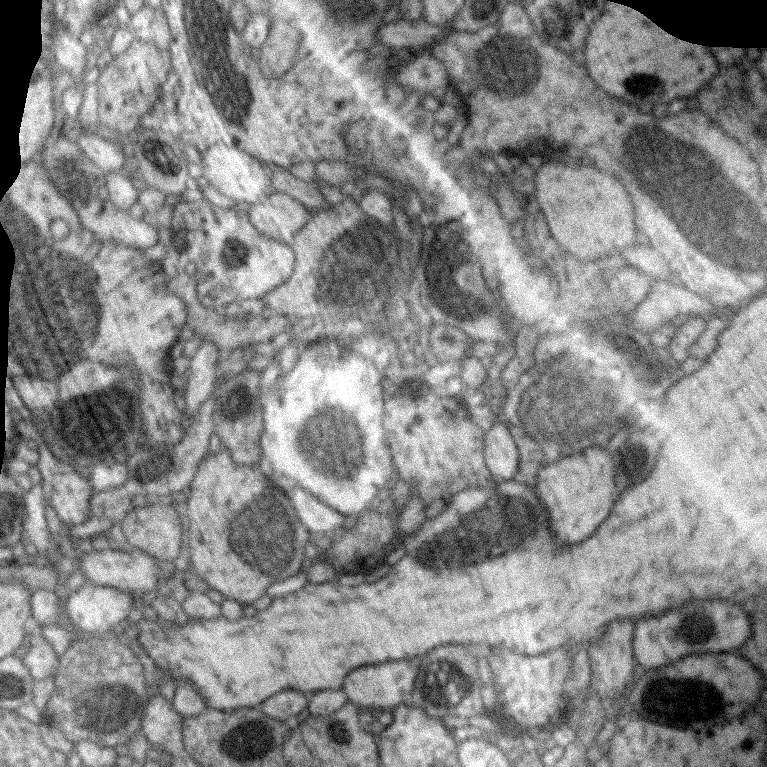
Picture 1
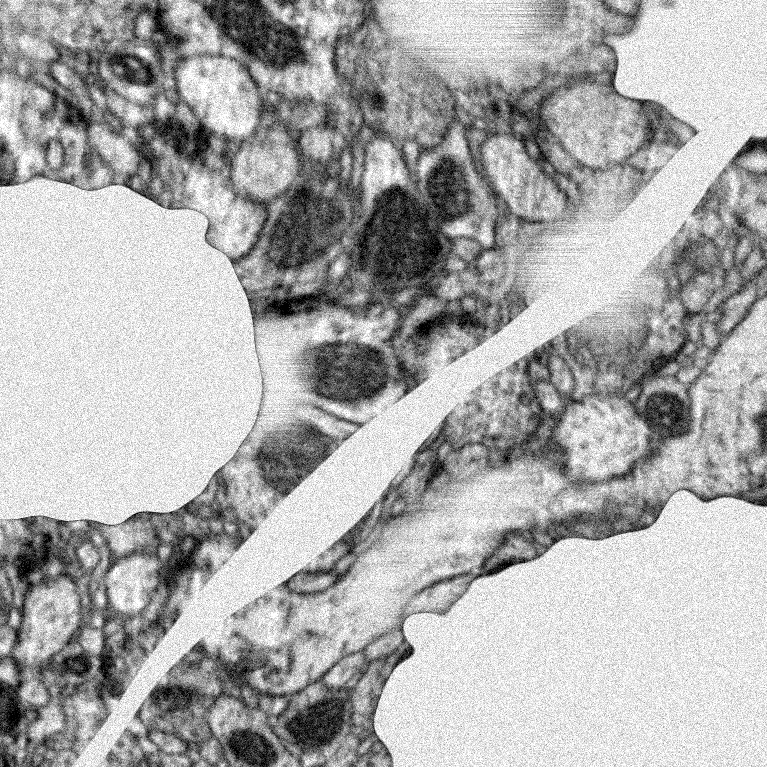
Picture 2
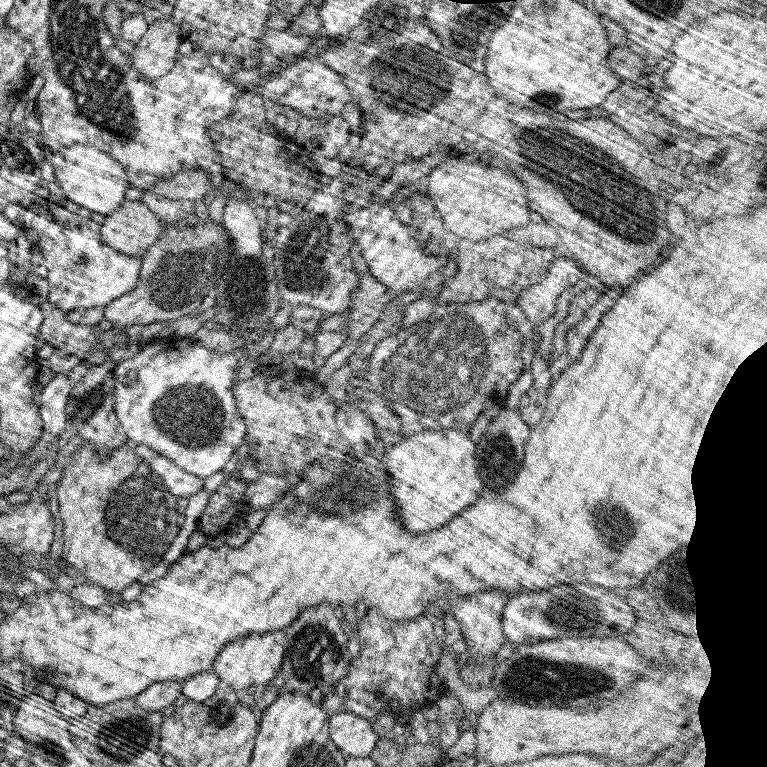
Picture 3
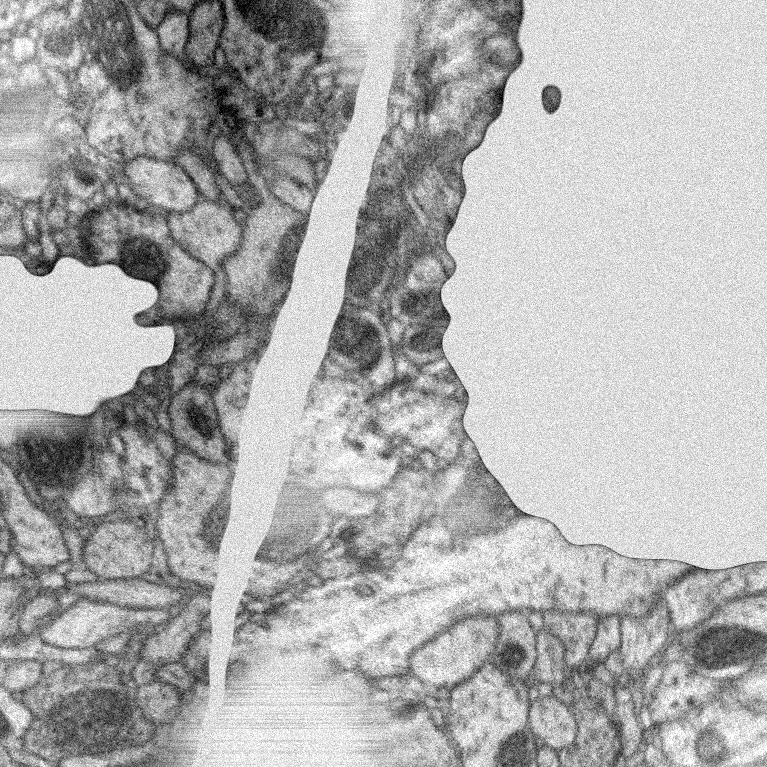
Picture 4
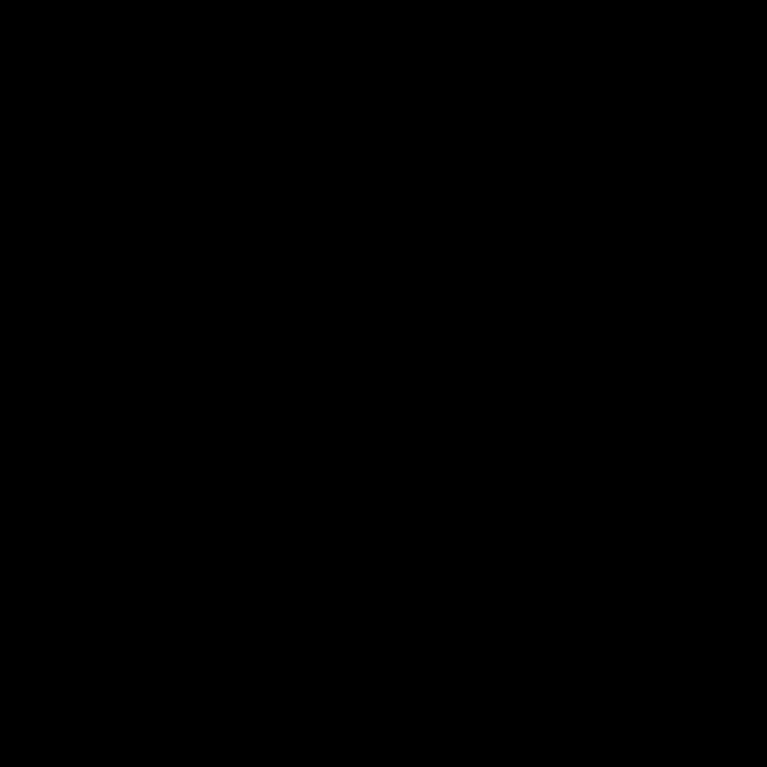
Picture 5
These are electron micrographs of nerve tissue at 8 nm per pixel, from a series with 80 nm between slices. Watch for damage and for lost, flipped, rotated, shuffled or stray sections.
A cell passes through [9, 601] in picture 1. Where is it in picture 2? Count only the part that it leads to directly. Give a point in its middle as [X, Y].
[53, 613]

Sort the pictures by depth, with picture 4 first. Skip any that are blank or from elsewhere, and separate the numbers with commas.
4, 1, 3, 2

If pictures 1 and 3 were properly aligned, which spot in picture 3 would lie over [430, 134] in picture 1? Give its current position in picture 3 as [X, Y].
[328, 142]

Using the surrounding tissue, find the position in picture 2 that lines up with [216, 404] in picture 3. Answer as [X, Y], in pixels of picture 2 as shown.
[377, 355]

